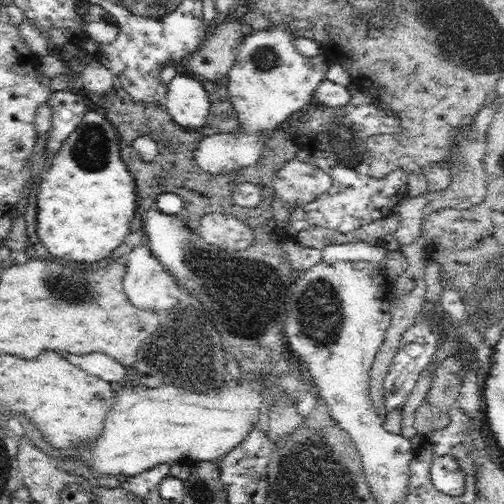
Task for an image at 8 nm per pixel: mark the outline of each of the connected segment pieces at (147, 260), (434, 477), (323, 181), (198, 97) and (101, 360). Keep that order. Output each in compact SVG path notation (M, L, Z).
M144 240L130 252L123 279L123 292L132 307L156 312L162 316L163 313L168 314L170 308L178 304L178 296L182 296L182 287L179 286L177 279L166 271L160 260L152 255L148 242Z
M454 455L439 456L431 464L431 481L436 490L450 496L460 496L464 492L468 474Z
M294 158L276 173L273 189L284 205L297 207L328 193L332 183L332 177L322 169Z
M178 73L167 85L165 106L175 127L190 131L206 122L210 101L199 78L193 74Z
M92 352L86 356L64 354L63 358L68 359L74 366L80 367L86 374L94 374L108 382L120 382L126 378L134 378L133 371L126 371L126 367L120 361L100 352Z

